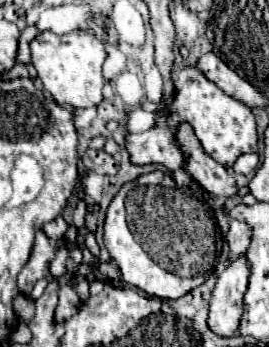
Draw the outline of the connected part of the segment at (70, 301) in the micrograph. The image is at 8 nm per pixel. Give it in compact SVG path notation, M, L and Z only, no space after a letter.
M63 285L59 291L59 305L55 309L55 319L63 321L65 317L75 315L79 311L79 305L81 305L81 299L75 293L75 289L71 285Z

